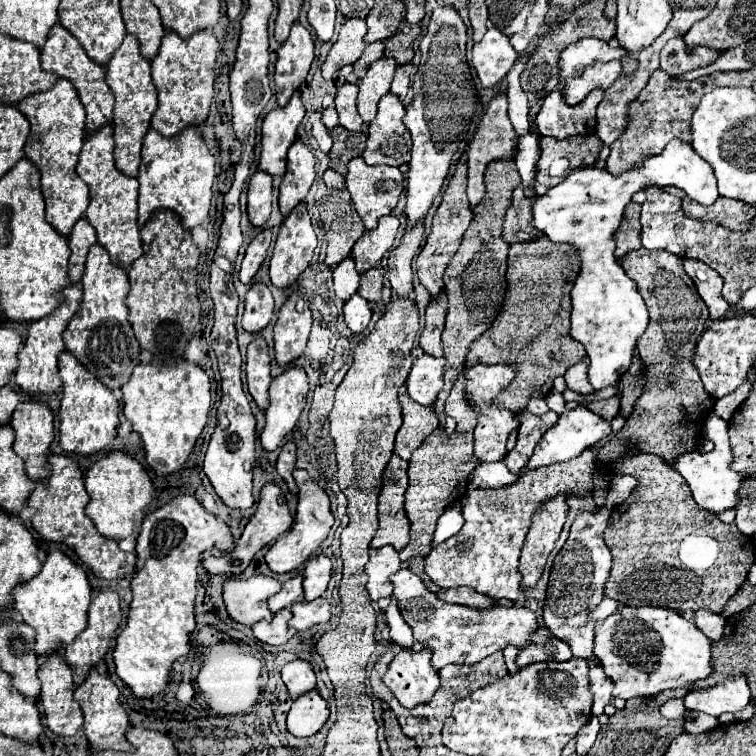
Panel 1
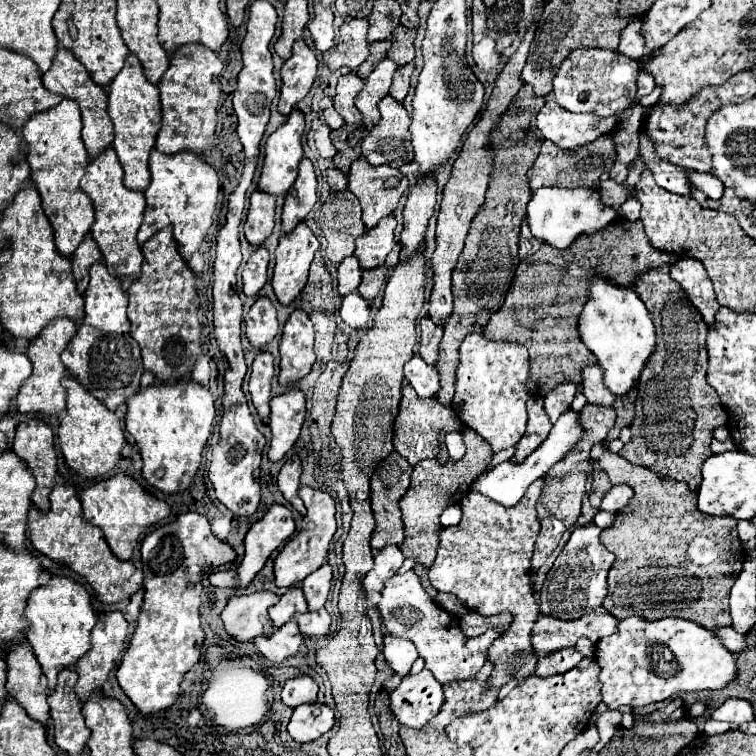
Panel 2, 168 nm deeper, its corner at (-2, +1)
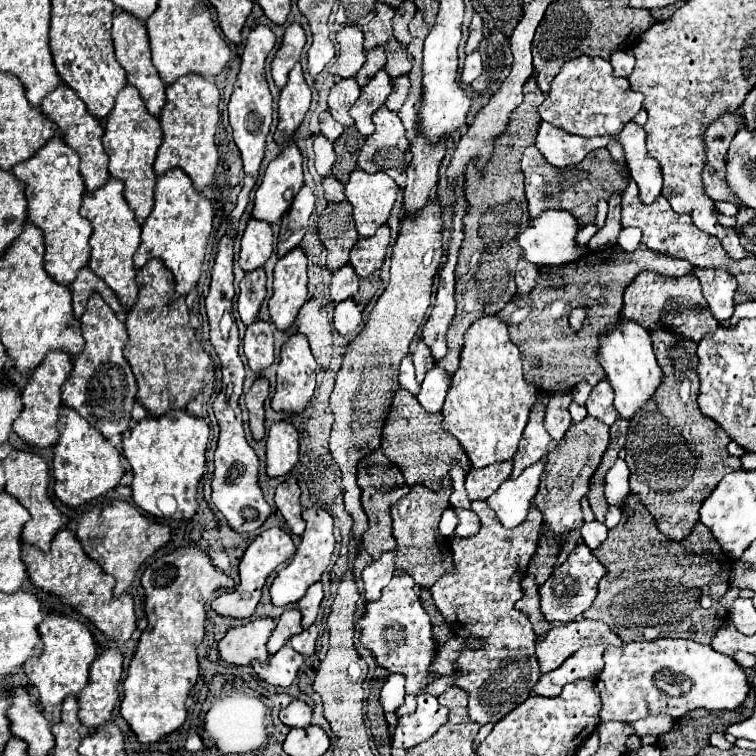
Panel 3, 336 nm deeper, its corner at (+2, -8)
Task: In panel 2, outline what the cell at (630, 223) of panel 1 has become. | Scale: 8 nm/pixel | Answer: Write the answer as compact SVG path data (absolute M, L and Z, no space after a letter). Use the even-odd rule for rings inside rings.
M623 217L607 225L603 231L587 237L579 237L569 249L555 249L547 243L531 257L521 261L515 271L515 279L507 291L507 297L499 311L491 315L485 329L491 339L511 339L527 347L531 355L531 369L527 379L529 395L543 397L555 389L559 383L581 383L583 369L595 365L595 355L585 349L577 323L587 303L589 281L601 275L619 287L631 287L637 275L649 271L651 267L663 267L677 263L679 257L673 253L657 251L647 239L641 221L631 223Z

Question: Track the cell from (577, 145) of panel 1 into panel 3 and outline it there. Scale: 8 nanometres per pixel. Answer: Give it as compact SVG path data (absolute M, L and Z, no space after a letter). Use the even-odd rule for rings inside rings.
M529 146L523 152L521 168L525 174L525 196L527 196L531 218L539 216L547 208L561 208L571 212L577 218L577 222L585 226L591 220L595 220L597 202L601 198L609 200L613 192L627 188L627 174L619 170L619 166L611 160L605 148L587 154L579 164L571 164L567 168L555 168L547 164L543 154L535 146Z

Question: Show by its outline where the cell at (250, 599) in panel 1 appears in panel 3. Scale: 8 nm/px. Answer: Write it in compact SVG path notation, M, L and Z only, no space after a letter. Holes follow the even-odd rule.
M255 618L243 626L233 626L219 640L219 656L231 664L251 664L251 660L267 662L265 642L275 628L273 618Z

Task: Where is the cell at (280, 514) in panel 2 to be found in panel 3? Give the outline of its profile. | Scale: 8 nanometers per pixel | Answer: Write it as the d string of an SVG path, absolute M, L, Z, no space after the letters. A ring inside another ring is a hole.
M273 526L269 530L265 530L263 534L259 534L245 550L243 558L241 558L241 564L239 564L239 576L241 576L241 582L239 586L233 590L233 592L221 592L213 602L211 602L211 608L221 614L221 616L233 616L233 618L247 618L255 612L255 606L261 598L261 588L267 580L267 576L279 566L283 564L287 558L291 558L295 554L295 544L291 540L291 536L281 530L279 526Z

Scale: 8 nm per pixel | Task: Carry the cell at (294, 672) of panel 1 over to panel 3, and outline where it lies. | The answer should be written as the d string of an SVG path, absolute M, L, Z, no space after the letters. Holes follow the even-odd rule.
M293 700L289 706L285 706L279 712L279 720L287 726L295 726L295 728L307 728L311 724L311 712L313 708L303 702L303 700Z

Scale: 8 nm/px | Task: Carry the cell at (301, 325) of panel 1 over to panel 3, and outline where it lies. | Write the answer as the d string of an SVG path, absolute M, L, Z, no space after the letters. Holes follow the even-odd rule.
M299 332L281 346L281 360L277 366L277 386L271 400L277 412L301 412L315 388L315 358L309 350L307 338Z

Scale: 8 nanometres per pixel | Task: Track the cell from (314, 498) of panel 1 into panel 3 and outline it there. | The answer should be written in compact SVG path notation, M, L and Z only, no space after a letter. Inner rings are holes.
M305 508L303 510L303 520L307 522L307 528L301 536L301 544L297 548L297 552L287 560L287 566L281 568L277 572L277 578L271 584L271 600L275 606L289 606L295 604L297 600L303 598L303 594L307 592L309 584L317 582L321 578L321 574L325 572L333 548L335 548L335 538L333 538L333 518L329 516L329 512L325 510L317 510L317 508Z

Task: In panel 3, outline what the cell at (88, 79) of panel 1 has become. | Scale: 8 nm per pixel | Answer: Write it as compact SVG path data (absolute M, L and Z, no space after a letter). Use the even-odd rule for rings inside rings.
M59 84L55 90L51 90L43 98L41 112L59 126L59 130L63 132L67 144L79 154L79 158L81 158L81 176L85 180L85 188L87 190L95 190L95 188L103 186L103 180L109 178L109 172L107 172L109 158L107 158L105 148L101 144L101 138L103 138L103 124L101 124L101 120L87 112L85 102L67 84Z

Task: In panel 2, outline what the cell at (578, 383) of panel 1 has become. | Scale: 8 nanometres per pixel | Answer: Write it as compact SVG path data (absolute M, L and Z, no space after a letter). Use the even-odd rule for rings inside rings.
M599 365L583 369L583 395L591 405L611 407L615 403L615 395L603 383L603 369Z

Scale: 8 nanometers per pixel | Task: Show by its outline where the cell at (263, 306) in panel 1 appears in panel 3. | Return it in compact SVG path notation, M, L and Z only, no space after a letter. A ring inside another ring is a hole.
M255 320L255 324L247 326L243 336L243 352L253 372L273 364L273 332L269 322Z

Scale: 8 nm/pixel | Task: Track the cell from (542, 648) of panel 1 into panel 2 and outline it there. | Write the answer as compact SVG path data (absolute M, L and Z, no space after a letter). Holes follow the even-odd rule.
M569 647L567 651L559 651L557 655L547 655L547 659L539 659L537 663L537 671L535 675L539 677L551 677L551 675L559 675L559 673L567 673L569 669L573 669L579 661L583 659L583 655Z

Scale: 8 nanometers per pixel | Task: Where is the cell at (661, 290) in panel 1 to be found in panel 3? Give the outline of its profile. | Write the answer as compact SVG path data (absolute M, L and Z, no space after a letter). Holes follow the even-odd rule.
M655 324L655 328L651 328L649 334L653 340L657 362L663 372L663 380L659 388L655 390L655 396L647 400L647 404L639 408L639 412L629 420L629 432L625 442L625 450L627 450L625 462L631 470L631 476L629 476L631 492L641 496L643 504L657 520L657 528L671 540L683 540L691 532L695 522L699 520L699 506L705 500L705 496L715 488L715 484L719 484L721 476L725 476L731 470L739 470L741 462L739 458L733 458L727 454L727 444L731 442L727 432L723 432L723 428L719 428L719 424L715 424L709 416L703 416L699 412L697 342L685 336L679 336L669 328L663 330L661 324Z

